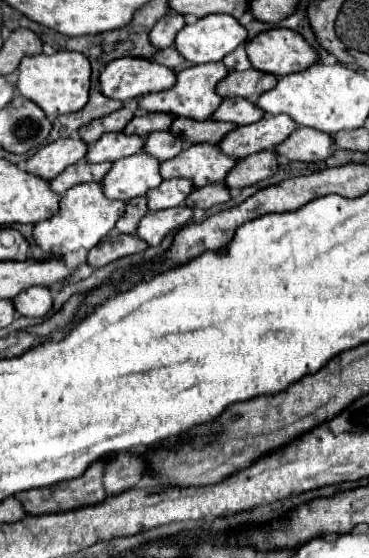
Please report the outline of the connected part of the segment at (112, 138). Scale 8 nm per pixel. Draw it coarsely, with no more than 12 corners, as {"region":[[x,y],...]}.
{"region":[[106,133],[88,149],[90,163],[140,153],[144,137]]}

